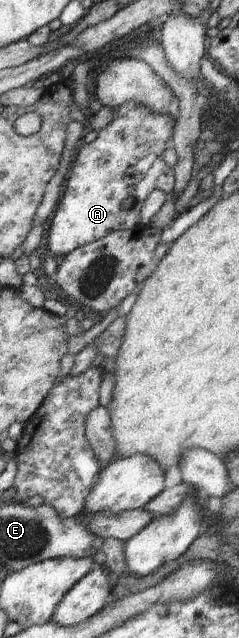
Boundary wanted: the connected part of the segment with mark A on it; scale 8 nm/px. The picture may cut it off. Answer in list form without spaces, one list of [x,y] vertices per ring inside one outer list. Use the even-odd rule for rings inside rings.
[[[133,100],[110,109],[113,112],[111,121],[99,129],[91,143],[78,151],[65,193],[51,220],[47,246],[60,259],[110,233],[121,231],[128,235],[134,232],[140,228],[144,200],[156,189],[163,190],[167,196],[175,190],[175,169],[164,162],[162,154],[172,146],[177,116],[153,111]],[[128,196],[134,196],[137,203],[124,211],[122,202]]]

